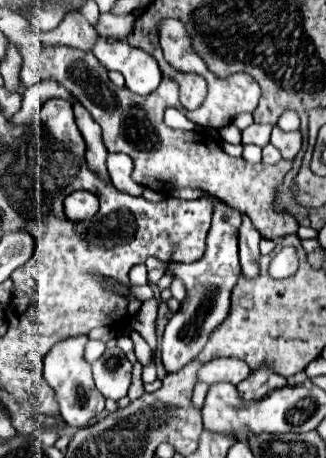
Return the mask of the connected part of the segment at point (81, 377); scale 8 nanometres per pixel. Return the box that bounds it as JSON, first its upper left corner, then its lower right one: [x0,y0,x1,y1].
[44,336,106,428]

